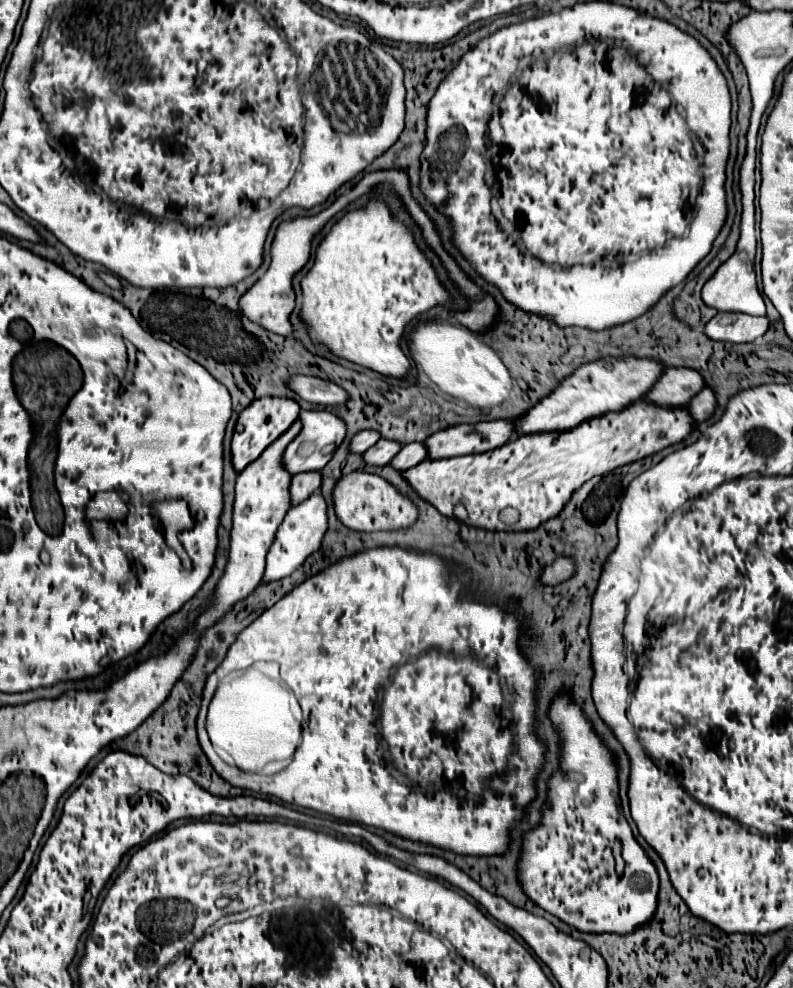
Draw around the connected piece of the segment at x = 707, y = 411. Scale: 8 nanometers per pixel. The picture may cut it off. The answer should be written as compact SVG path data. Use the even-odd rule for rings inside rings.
M704 388L704 392L700 392L690 404L688 408L694 412L694 418L698 418L698 422L704 422L708 418L714 416L716 412L716 406L718 406L718 396L716 392L712 392L712 388Z

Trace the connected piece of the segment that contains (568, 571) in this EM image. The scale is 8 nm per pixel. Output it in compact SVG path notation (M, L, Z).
M560 556L560 558L556 558L556 562L552 562L550 566L544 568L542 582L560 584L560 582L568 580L568 576L572 576L572 572L576 572L576 560L570 556Z

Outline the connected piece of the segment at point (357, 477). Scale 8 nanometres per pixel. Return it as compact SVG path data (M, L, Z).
M352 472L338 480L334 488L334 508L336 508L336 516L344 526L360 532L410 528L418 516L418 508L412 504L412 500L406 494L396 490L382 476L368 472Z

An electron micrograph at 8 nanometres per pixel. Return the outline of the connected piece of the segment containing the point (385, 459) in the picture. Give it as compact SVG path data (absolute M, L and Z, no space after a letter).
M380 440L376 446L372 446L370 450L364 452L364 462L374 464L374 466L386 466L390 464L392 456L396 456L396 452L400 452L402 444L396 444L394 440Z

